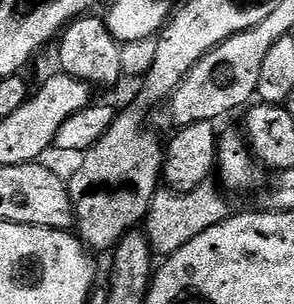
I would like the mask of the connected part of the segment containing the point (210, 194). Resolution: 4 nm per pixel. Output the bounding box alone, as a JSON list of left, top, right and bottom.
[144,183,232,255]

